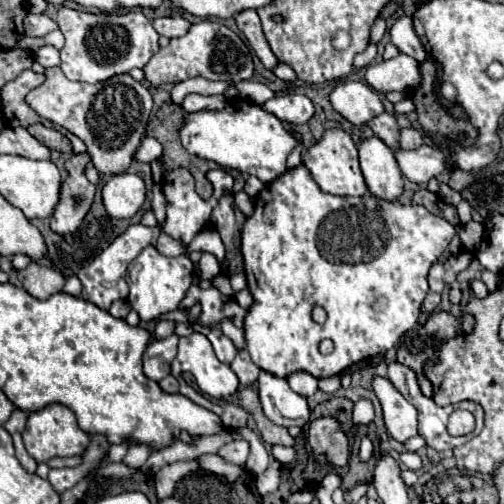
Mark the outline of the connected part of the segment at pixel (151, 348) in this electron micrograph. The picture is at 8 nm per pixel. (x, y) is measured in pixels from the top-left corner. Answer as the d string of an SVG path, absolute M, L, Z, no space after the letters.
M169 336L165 340L149 342L145 354L143 354L143 372L147 378L159 382L161 378L169 376L171 362L177 356L177 340L179 336Z

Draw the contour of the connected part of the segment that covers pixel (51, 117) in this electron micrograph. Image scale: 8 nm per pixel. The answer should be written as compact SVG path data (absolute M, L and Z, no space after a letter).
M47 68L45 82L33 88L25 96L25 102L41 118L59 124L79 136L91 154L97 172L109 176L123 174L131 166L133 152L141 144L153 108L149 90L129 74L119 74L97 84L87 84L67 80L59 68Z

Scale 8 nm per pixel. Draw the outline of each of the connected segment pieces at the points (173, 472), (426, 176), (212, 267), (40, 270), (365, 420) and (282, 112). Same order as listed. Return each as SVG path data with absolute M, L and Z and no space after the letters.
M187 460L187 462L175 462L175 464L167 464L163 466L157 474L155 474L155 486L157 486L157 498L163 500L167 496L173 494L175 484L189 472L197 472L199 470L199 460Z
M423 144L415 150L393 148L393 154L401 172L415 184L427 184L445 170L443 152L433 146Z
M203 254L201 260L197 262L197 268L199 268L199 278L201 280L211 280L213 276L219 274L219 262L213 254Z
M31 262L25 270L21 270L19 280L21 280L23 288L37 300L45 300L45 298L61 292L63 284L65 284L65 278L61 272L39 266L37 262Z
M361 398L357 404L355 404L355 408L353 408L353 422L355 424L369 424L369 422L373 422L373 404L371 404L371 400L365 400L365 398Z
M283 94L267 100L263 108L271 114L275 114L279 120L291 122L291 124L305 124L313 116L313 104L303 94Z

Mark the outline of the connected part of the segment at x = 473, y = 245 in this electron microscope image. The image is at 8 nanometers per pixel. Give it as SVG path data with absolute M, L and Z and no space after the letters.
M471 220L467 226L459 228L459 232L457 232L457 234L459 234L459 238L461 238L461 242L463 242L465 250L475 252L475 250L477 250L477 246L481 244L483 234L485 234L485 226L483 226L483 224L479 224L479 222L475 222L475 220Z

